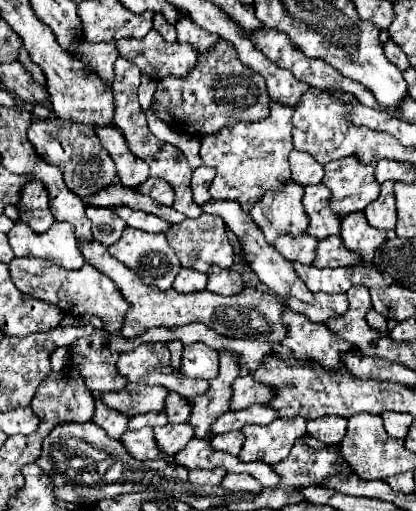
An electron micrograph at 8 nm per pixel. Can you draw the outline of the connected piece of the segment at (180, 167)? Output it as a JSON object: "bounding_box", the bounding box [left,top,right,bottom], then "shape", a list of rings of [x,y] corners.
{"bounding_box":[114,57,202,217],"shape":[[[118,57],[116,63],[114,63],[114,71],[116,71],[116,77],[114,77],[114,101],[116,101],[116,113],[114,113],[114,121],[116,121],[116,127],[122,131],[122,135],[126,137],[126,143],[130,147],[130,151],[140,157],[148,167],[150,167],[150,177],[158,177],[158,179],[164,179],[168,181],[174,191],[176,191],[176,201],[174,201],[174,209],[180,211],[182,215],[186,217],[198,217],[202,213],[202,207],[194,203],[192,197],[192,191],[190,191],[190,177],[192,177],[192,169],[184,157],[184,153],[174,147],[174,145],[168,145],[168,143],[162,143],[158,141],[148,125],[146,125],[146,115],[142,111],[142,107],[138,105],[138,95],[136,95],[136,87],[140,85],[140,69],[128,61],[128,59],[122,59]]]}

